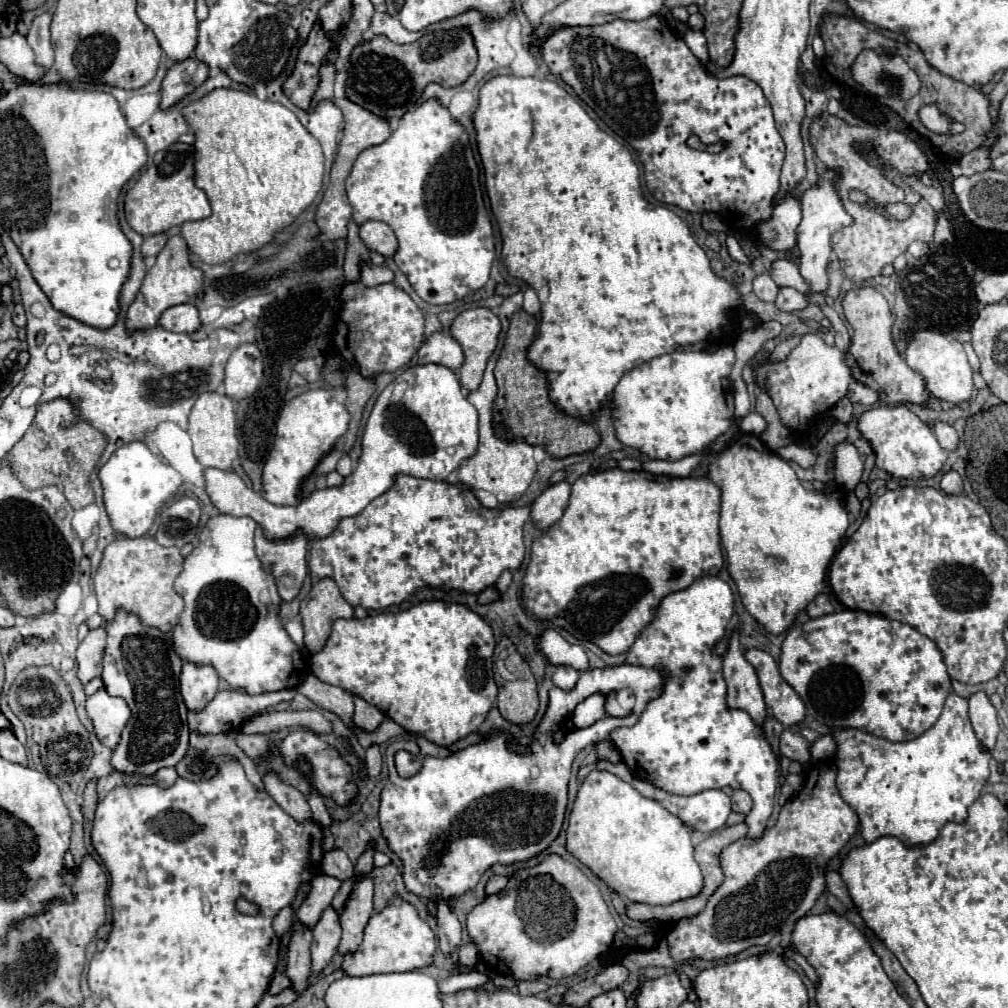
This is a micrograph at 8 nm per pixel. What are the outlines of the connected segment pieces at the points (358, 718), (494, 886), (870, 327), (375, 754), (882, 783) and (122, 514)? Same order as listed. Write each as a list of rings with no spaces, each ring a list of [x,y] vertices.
[[[354,696],[353,700],[355,707],[353,720],[355,720],[355,724],[363,730],[375,730],[381,724],[381,720],[385,718],[385,714],[379,712],[379,708],[375,708],[373,704],[367,704],[359,696]]]
[[[493,876],[493,878],[487,882],[485,892],[487,892],[489,896],[493,896],[493,894],[503,892],[503,888],[505,888],[505,886],[507,886],[507,878],[505,878],[505,876]]]
[[[873,286],[849,290],[843,298],[843,312],[847,322],[855,328],[855,334],[851,336],[851,346],[845,354],[847,366],[851,368],[853,378],[865,386],[879,390],[881,400],[885,404],[901,404],[901,402],[923,404],[929,398],[929,392],[925,388],[923,376],[913,372],[905,364],[905,358],[899,356],[899,352],[895,350],[895,344],[891,338],[893,316],[889,312],[889,304],[883,298],[883,294]]]
[[[373,744],[371,748],[365,750],[365,766],[367,766],[367,774],[369,774],[369,776],[379,776],[379,774],[381,774],[381,764],[383,764],[383,758],[381,758],[379,746]]]
[[[949,692],[939,720],[925,734],[909,742],[889,742],[857,728],[831,728],[831,736],[837,744],[837,790],[857,812],[865,842],[873,842],[881,836],[895,836],[907,846],[929,844],[937,838],[945,822],[963,822],[967,818],[967,808],[989,782],[989,762],[993,754],[973,732],[967,716],[967,698],[957,692]]]
[[[131,442],[119,448],[99,470],[99,478],[111,524],[127,538],[145,536],[157,516],[159,506],[167,502],[181,486],[179,472],[173,466],[163,464],[143,442]]]

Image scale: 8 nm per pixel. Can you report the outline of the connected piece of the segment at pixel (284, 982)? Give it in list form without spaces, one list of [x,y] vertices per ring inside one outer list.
[[[277,972],[277,974],[273,976],[273,980],[271,980],[269,992],[271,992],[271,994],[279,994],[281,990],[285,990],[285,988],[289,988],[289,986],[291,986],[291,980],[289,980],[285,974]]]

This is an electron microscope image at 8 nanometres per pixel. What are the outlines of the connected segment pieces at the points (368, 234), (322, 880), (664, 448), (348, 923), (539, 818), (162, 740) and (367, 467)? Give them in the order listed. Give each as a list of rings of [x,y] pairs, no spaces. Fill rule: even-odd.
[[[369,220],[369,222],[361,224],[359,234],[361,234],[361,240],[367,244],[369,250],[375,250],[383,256],[393,256],[397,250],[395,232],[385,222]]]
[[[315,876],[311,880],[311,892],[297,910],[297,920],[301,920],[305,926],[313,928],[319,922],[319,916],[323,910],[331,904],[333,896],[339,892],[341,882],[331,876]]]
[[[731,346],[717,348],[715,352],[671,352],[657,356],[629,372],[623,374],[613,390],[611,418],[615,426],[615,436],[621,444],[641,450],[653,460],[681,460],[691,454],[705,450],[717,436],[727,432],[735,422],[733,404],[727,402],[729,372],[735,362],[735,352]]]
[[[365,876],[361,882],[355,882],[347,906],[341,912],[343,938],[337,948],[341,956],[347,956],[347,952],[355,952],[355,948],[361,944],[363,930],[371,914],[373,914],[373,882],[369,876]]]
[[[621,664],[613,668],[597,668],[581,674],[573,690],[551,688],[549,706],[541,718],[529,754],[515,754],[509,744],[513,734],[509,730],[493,730],[481,742],[467,746],[447,758],[425,756],[421,770],[411,778],[401,778],[395,770],[393,756],[397,750],[407,750],[411,756],[419,754],[413,740],[393,742],[385,752],[389,780],[381,792],[379,824],[387,846],[403,864],[403,880],[409,892],[431,900],[437,906],[437,938],[439,948],[449,954],[461,942],[462,925],[451,913],[449,900],[471,892],[481,876],[495,864],[511,866],[539,856],[557,838],[565,808],[567,782],[575,756],[587,746],[601,742],[611,730],[619,726],[633,726],[649,700],[657,698],[663,688],[661,670]],[[629,686],[637,687],[633,712],[625,718],[603,716],[589,728],[571,730],[567,720],[577,704],[591,694],[609,696]],[[565,728],[567,738],[561,744],[553,742],[553,732]],[[457,856],[459,864],[457,866]]]
[[[117,610],[105,624],[107,646],[103,652],[101,680],[111,696],[127,700],[131,720],[111,756],[111,766],[123,774],[153,776],[159,768],[177,766],[189,748],[187,706],[179,692],[183,660],[175,652],[171,638],[157,628],[145,626],[133,612]]]
[[[417,364],[403,370],[379,394],[363,432],[363,454],[359,464],[341,486],[315,490],[309,498],[295,506],[277,506],[247,488],[235,472],[207,468],[207,494],[221,514],[253,518],[267,540],[289,540],[299,530],[309,540],[317,540],[329,536],[339,520],[357,516],[371,500],[387,492],[399,474],[427,480],[447,480],[447,476],[459,468],[461,460],[475,454],[477,436],[477,410],[461,394],[457,372],[441,364]],[[397,382],[407,382],[409,388],[405,390],[401,402],[391,402],[393,386]]]

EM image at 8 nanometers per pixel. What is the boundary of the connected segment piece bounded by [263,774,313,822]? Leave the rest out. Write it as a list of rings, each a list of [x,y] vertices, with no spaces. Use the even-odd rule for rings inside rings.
[[[267,774],[263,778],[263,784],[265,784],[265,792],[293,818],[293,820],[299,820],[299,822],[307,822],[311,820],[311,808],[307,804],[307,798],[297,792],[295,788],[283,784],[277,776],[273,774]]]

